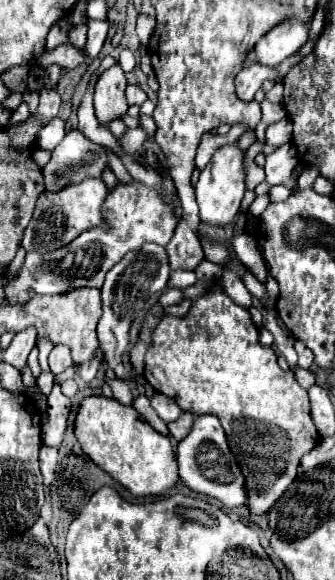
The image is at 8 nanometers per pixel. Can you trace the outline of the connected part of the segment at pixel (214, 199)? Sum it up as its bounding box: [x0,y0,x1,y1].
[196,143,246,227]

